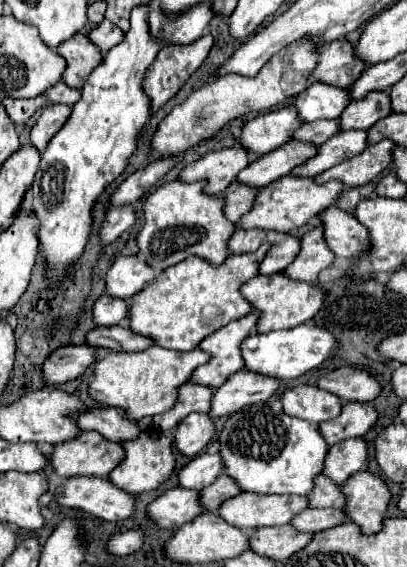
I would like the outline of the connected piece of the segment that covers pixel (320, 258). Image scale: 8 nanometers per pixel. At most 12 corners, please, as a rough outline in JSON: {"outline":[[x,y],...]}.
{"outline":[[323,226],[301,238],[301,252],[285,276],[317,282],[335,254],[323,238]]}

